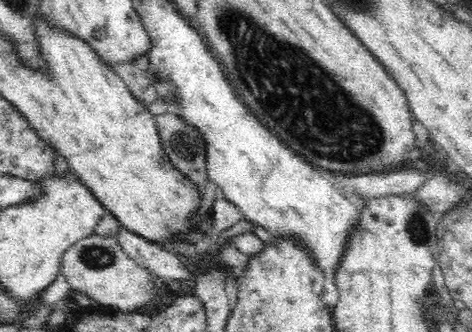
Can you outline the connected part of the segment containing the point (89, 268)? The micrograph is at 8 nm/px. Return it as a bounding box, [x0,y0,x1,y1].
[61,234,171,312]

